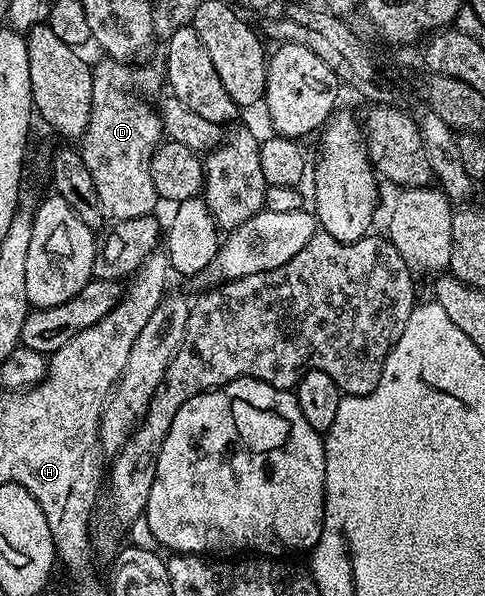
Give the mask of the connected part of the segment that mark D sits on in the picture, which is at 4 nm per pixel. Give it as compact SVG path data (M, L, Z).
M111 57L101 60L92 67L90 121L78 150L82 161L86 161L86 169L90 169L98 205L102 205L109 220L150 215L158 204L154 181L150 181L150 161L162 139L160 116L132 96L140 79L127 62Z

